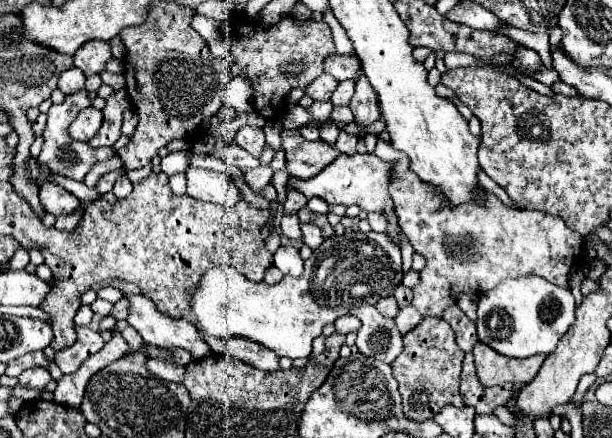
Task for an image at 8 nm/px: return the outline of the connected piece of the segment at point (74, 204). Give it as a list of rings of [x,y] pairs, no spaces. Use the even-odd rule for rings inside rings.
[[[51,181],[39,185],[39,199],[41,199],[43,209],[53,215],[73,213],[81,205],[81,201],[75,195],[71,195],[61,185],[51,183]]]

